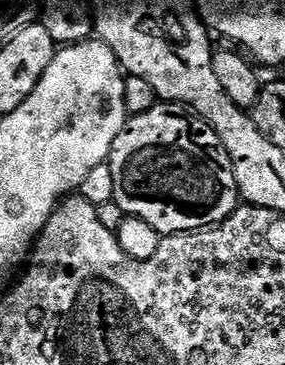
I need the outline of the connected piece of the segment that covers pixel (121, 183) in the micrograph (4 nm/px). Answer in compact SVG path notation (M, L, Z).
M159 103L143 115L129 117L111 147L107 164L115 179L113 200L123 207L126 215L151 223L151 227L163 235L193 233L197 229L220 225L239 208L233 164L219 135L202 117L183 105Z

